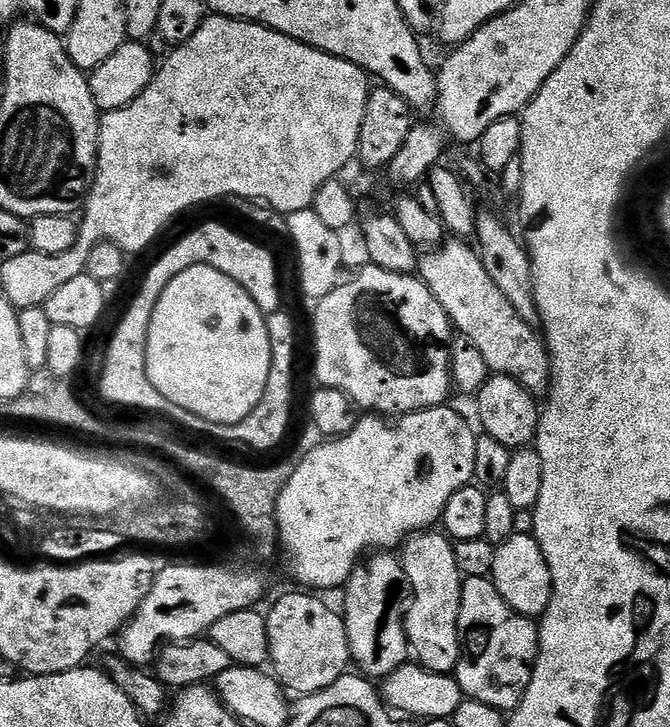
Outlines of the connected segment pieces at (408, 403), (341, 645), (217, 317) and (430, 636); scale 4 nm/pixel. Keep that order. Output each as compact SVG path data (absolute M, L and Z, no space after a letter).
M367 267L353 280L345 279L337 284L334 291L326 294L326 298L315 305L316 317L312 320L312 332L316 335L315 383L325 388L342 390L342 394L351 398L357 409L385 418L447 405L448 395L454 392L454 352L451 347L448 349L448 343L454 337L452 320L419 275Z
M304 590L296 591L300 592L288 592L285 596L278 597L273 602L272 609L267 609L266 619L270 638L268 658L271 671L289 693L301 697L326 690L326 686L334 686L334 682L338 682L338 678L342 678L349 671L352 655L343 615L337 609L335 612L330 605L323 604L316 597L319 595L309 594Z
M190 266L190 270L182 270L182 274L178 274L178 278L174 278L174 282L166 286L166 290L162 290L162 298L158 298L158 306L150 322L148 353L146 354L148 377L150 382L154 382L154 387L158 389L158 394L162 394L162 398L174 402L174 406L182 406L182 410L190 410L190 414L198 414L198 418L206 418L206 422L214 422L222 426L237 424L256 409L258 402L262 402L262 394L266 394L266 382L270 378L271 365L272 347L266 313L257 306L254 298L250 298L250 294L246 294L246 290L242 290L242 286L238 286L238 282L234 282L234 278L226 278L222 270L214 270L210 266Z
M425 530L404 541L402 563L410 589L404 629L408 635L411 655L415 663L426 671L455 673L460 661L458 610L462 577L458 570L453 541L443 531Z

